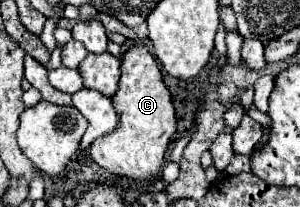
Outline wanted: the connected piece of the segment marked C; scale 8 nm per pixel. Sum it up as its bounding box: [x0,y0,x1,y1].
[90,46,176,180]

